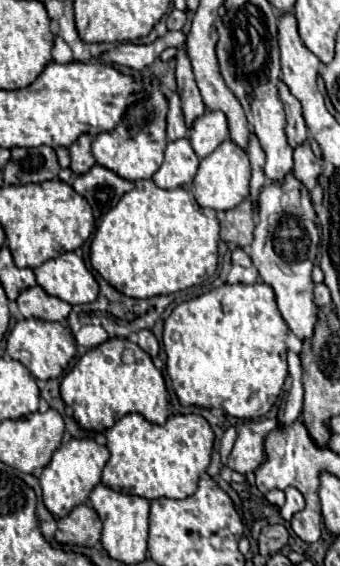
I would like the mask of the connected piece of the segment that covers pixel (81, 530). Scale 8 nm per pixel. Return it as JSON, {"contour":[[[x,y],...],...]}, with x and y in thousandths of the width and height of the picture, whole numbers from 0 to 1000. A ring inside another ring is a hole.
{"contour":[[[241,889],[206,903],[200,913],[171,920],[165,956],[176,963],[235,963],[235,966],[276,966],[294,956],[300,920],[288,917],[282,903]]]}

